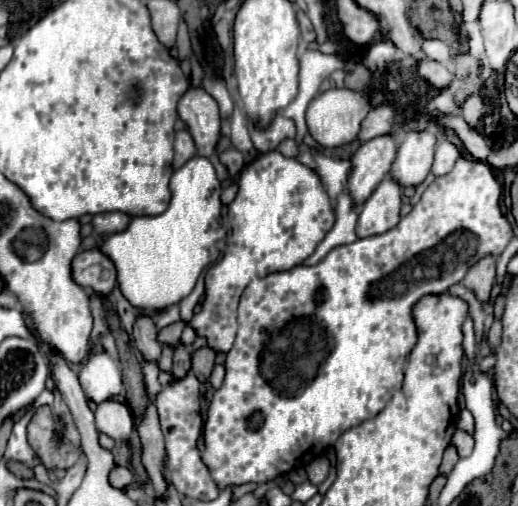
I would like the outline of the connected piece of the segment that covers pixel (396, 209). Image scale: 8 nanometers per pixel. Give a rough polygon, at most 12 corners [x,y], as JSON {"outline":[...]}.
{"outline":[[390,175],[362,203],[356,235],[400,221],[402,187]]}

